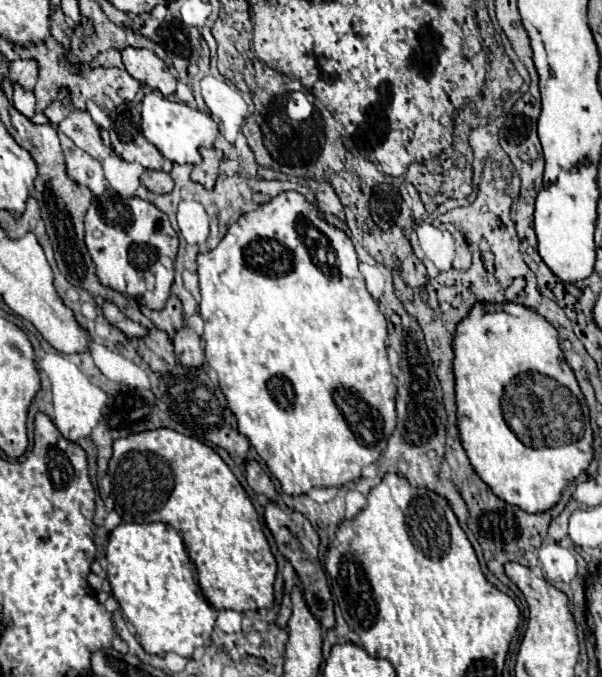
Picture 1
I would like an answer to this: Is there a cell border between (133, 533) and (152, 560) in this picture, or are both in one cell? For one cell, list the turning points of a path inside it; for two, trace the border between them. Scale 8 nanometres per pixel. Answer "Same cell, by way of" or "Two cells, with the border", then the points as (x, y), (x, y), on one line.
Same cell, by way of (145, 552)

